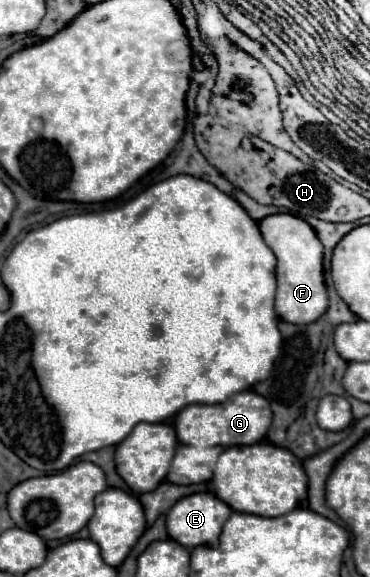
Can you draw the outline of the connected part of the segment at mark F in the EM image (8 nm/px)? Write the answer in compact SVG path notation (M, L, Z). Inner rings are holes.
M290 213L268 215L258 221L260 233L266 245L276 255L276 313L288 323L312 323L328 309L328 295L324 287L324 269L322 269L322 243L318 241L314 229L300 217Z

